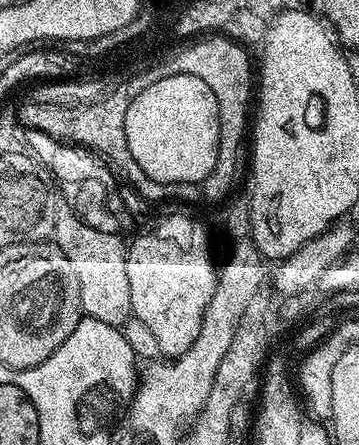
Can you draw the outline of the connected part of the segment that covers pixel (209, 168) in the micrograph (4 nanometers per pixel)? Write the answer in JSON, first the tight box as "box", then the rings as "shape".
{"box":[126,73,218,187],"shape":[[[174,73],[146,87],[126,111],[130,155],[155,181],[196,187],[212,176],[218,159],[218,99],[198,75]]]}

